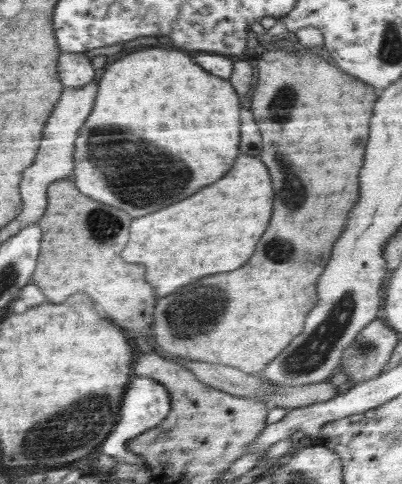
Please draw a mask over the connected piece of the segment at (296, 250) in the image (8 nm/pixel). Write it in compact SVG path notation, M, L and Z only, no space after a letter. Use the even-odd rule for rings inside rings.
M308 49L298 52L258 50L252 59L258 67L258 82L252 90L249 109L264 138L260 158L266 162L266 166L270 166L270 174L274 174L274 194L278 194L278 206L274 206L270 226L242 270L192 282L190 310L188 286L174 292L174 296L168 294L166 298L158 300L158 326L154 326L154 334L163 355L170 357L170 354L174 354L180 358L234 367L254 375L264 370L266 364L272 362L304 330L306 314L318 303L316 282L328 264L326 260L332 256L332 244L346 228L348 212L358 202L358 172L362 168L364 146L368 142L368 120L382 90L344 74L341 68L336 68ZM290 154L294 154L294 162L288 158ZM286 166L296 168L282 170Z

